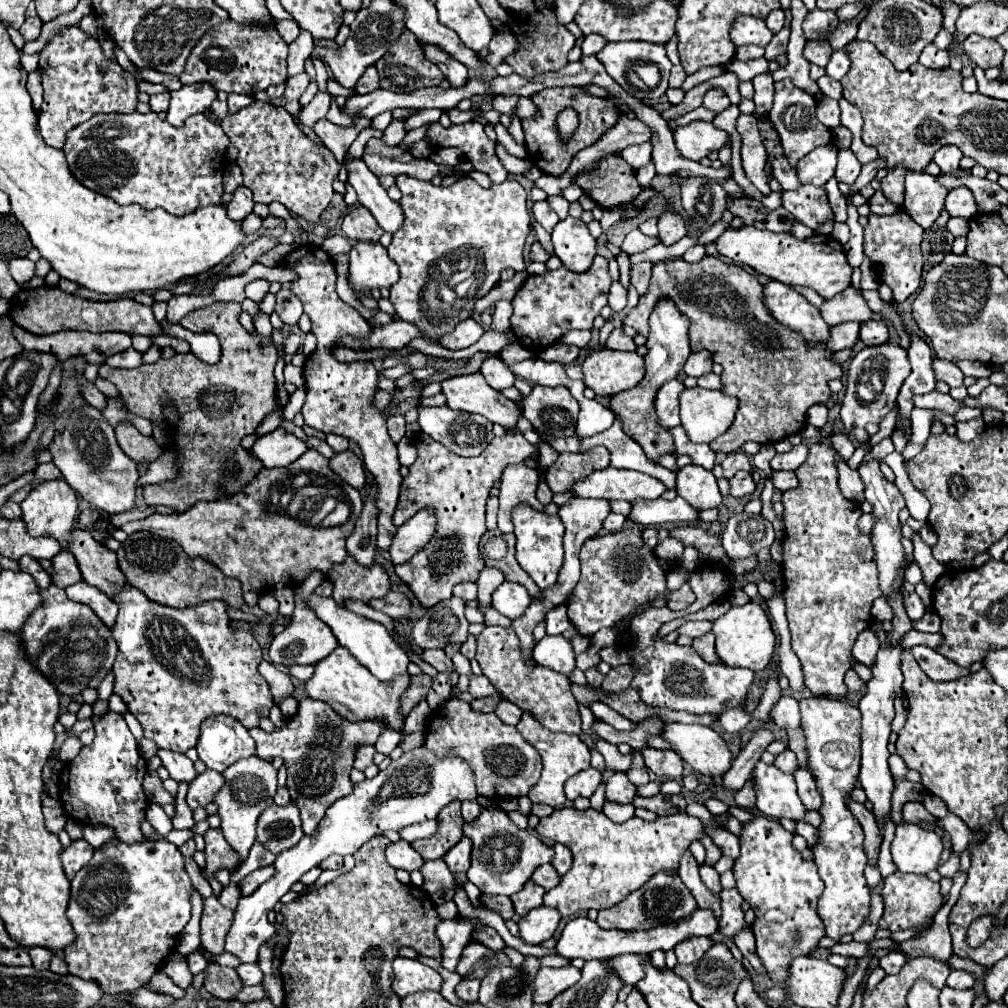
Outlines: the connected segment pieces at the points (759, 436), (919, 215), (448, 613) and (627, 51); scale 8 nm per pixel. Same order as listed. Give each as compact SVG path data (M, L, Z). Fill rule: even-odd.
M705 256L697 264L689 264L683 258L659 262L653 266L653 276L651 276L647 294L639 298L639 304L631 310L631 314L623 320L623 324L631 326L639 334L647 336L649 314L655 306L655 300L659 300L663 296L669 296L671 300L675 300L675 304L679 304L677 308L691 320L691 330L689 330L691 350L705 348L705 350L715 352L713 360L723 366L721 392L727 392L729 396L735 396L739 400L739 408L737 408L731 428L709 444L713 452L731 454L731 452L737 452L741 448L741 444L747 440L753 440L759 444L773 444L785 436L797 434L807 426L809 406L829 400L831 390L829 390L827 382L831 378L841 376L841 366L831 362L831 354L825 348L825 344L807 346L807 342L799 334L791 332L789 328L785 328L783 324L779 324L777 320L771 318L769 310L763 306L759 280L753 274L749 274L747 270L743 270L741 266L725 262L717 256Z
M911 172L905 178L905 190L903 210L911 214L923 228L931 228L945 204L949 190L927 172Z
M451 596L449 600L441 600L439 604L435 604L433 608L427 610L427 614L415 622L411 638L415 642L415 646L427 650L427 648L445 648L447 644L463 644L467 640L467 628L469 622L465 620L465 602Z
M611 42L607 44L597 58L603 62L607 72L617 80L629 94L633 94L639 100L657 100L659 96L665 94L667 90L667 80L671 72L671 62L667 58L665 46L661 44L651 44L651 42ZM637 64L657 64L661 70L661 90L641 90L629 80L629 70Z

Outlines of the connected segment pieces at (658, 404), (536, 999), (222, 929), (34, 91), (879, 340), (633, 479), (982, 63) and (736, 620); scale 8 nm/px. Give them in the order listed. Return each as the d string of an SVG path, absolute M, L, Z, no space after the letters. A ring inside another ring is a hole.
M669 380L665 382L655 398L655 414L657 420L663 428L671 428L671 426L679 426L679 394L683 390L683 382L679 380Z
M575 966L563 968L539 968L533 982L533 1004L549 1004L555 996L577 984L581 970Z
M215 896L203 900L201 916L201 946L211 954L223 954L223 944L231 928L233 912L219 904Z
M39 70L29 72L29 78L27 78L27 90L29 90L31 98L33 98L35 110L39 112L41 102L43 102L43 98L41 98L41 72L39 72Z
M883 318L861 324L861 340L865 346L879 346L887 342L887 338L889 338L889 332L887 332L887 324Z
M603 468L579 480L573 492L581 498L607 498L607 500L657 500L665 492L665 484L653 476L635 470Z
M971 34L965 38L963 52L973 64L977 64L983 70L991 66L999 66L1005 54L1003 48L993 38L983 38L979 34Z
M749 602L745 606L733 606L727 614L717 618L713 622L713 632L715 632L715 646L717 646L717 656L727 664L727 666L741 666L749 668L753 672L763 670L775 650L775 634L771 630L769 616L757 602Z

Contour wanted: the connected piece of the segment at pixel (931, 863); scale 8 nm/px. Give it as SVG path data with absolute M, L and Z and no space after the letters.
M907 822L897 826L891 854L899 872L927 874L937 866L941 852L943 844L935 832Z

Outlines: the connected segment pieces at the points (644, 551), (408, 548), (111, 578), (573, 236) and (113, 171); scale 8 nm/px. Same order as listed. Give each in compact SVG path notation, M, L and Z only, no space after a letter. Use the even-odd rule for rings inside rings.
M627 528L617 534L589 538L581 548L579 560L581 580L569 598L567 616L581 636L591 638L597 630L615 626L633 610L649 604L657 596L665 596L671 610L683 610L695 600L689 584L683 584L675 592L667 588L665 570L659 566L653 550L645 548L641 540L641 528Z
M431 510L417 512L411 520L407 520L389 546L389 554L393 564L405 564L411 560L415 552L419 552L435 532L435 516Z
M73 528L71 544L67 544L67 552L71 552L81 568L81 576L87 584L97 586L107 596L119 592L119 588L127 582L117 566L117 556L113 550L97 542L87 530Z
M567 216L559 220L551 232L555 254L563 266L573 272L585 272L595 258L595 238L583 220Z
M155 112L149 114L95 114L91 120L71 128L65 140L65 158L73 176L93 192L109 196L117 204L139 204L145 210L163 208L169 214L189 214L201 206L221 204L221 178L225 172L225 150L229 138L221 124L207 118L205 114L195 114L181 128L173 128L169 122L161 120Z

